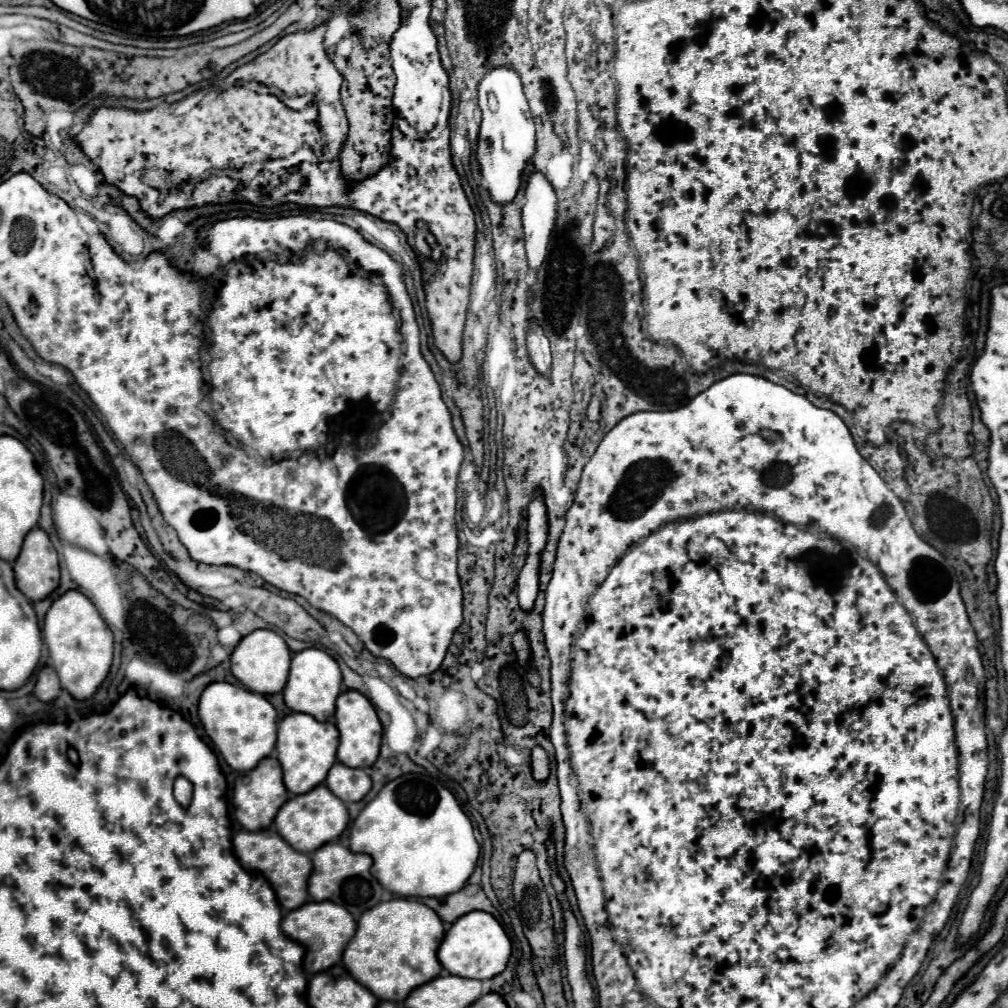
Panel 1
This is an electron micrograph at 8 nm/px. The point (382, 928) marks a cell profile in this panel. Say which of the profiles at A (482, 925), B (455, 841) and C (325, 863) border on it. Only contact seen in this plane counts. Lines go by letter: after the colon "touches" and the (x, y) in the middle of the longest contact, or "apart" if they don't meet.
A: touches (438, 949)
B: touches (405, 897)
C: touches (368, 909)

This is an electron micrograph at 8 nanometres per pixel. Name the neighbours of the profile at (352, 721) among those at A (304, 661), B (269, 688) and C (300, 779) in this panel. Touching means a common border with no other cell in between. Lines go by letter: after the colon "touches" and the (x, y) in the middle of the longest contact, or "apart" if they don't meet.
A: touches (335, 704)
B: apart
C: touches (338, 739)

